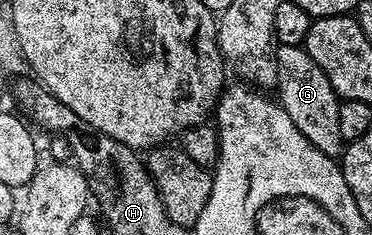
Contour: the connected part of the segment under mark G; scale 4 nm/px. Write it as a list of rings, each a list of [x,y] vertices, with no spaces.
[[[279,46],[276,50],[278,81],[276,95],[294,125],[322,153],[332,158],[343,154],[344,140],[338,128],[340,98],[329,78],[318,67],[303,46]]]

